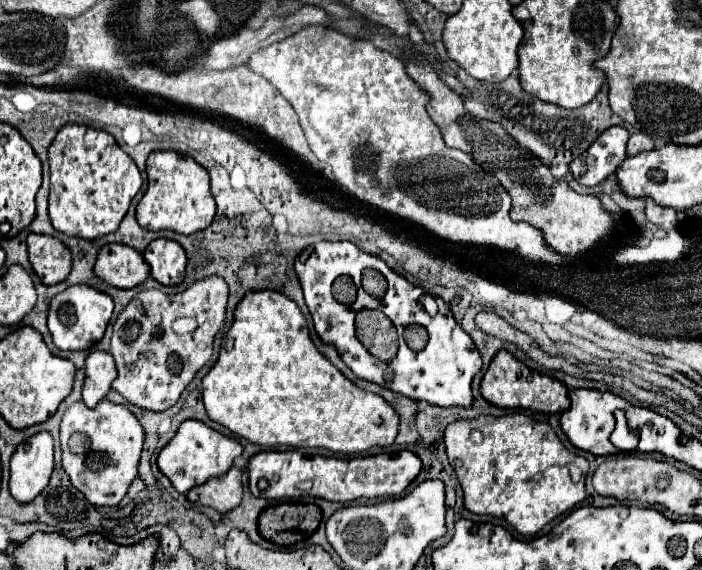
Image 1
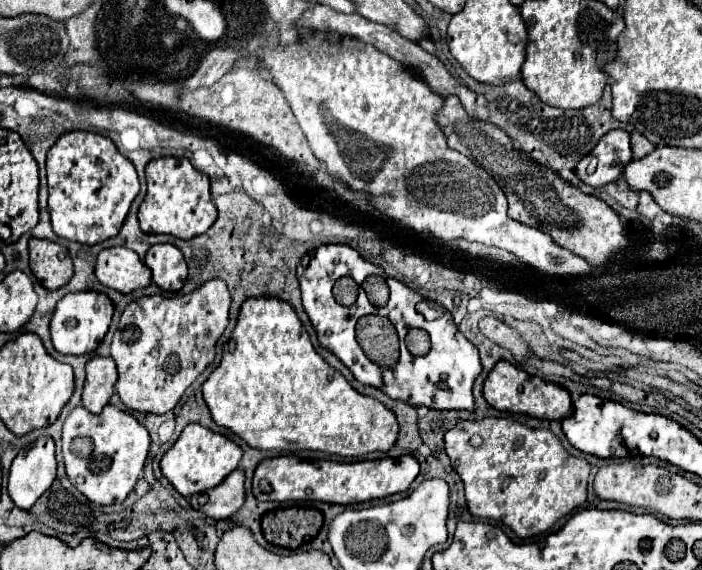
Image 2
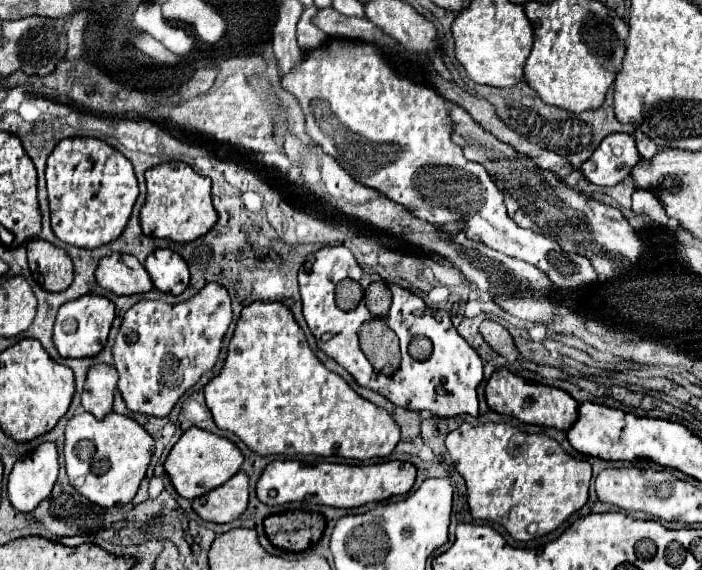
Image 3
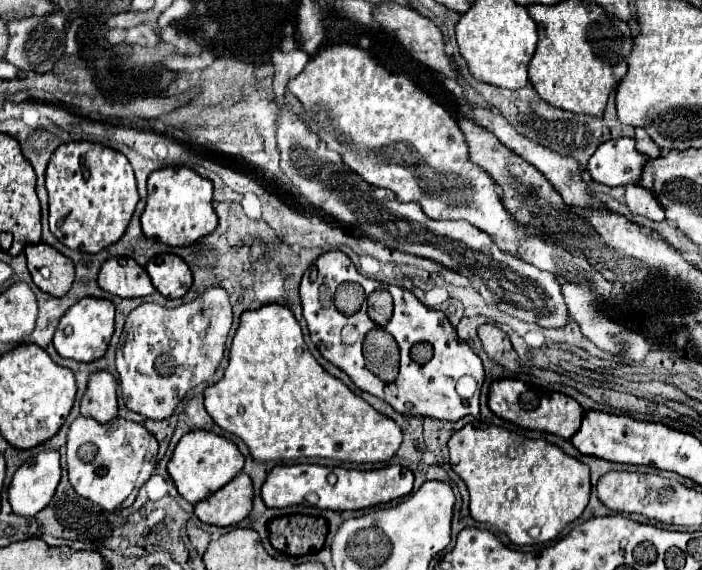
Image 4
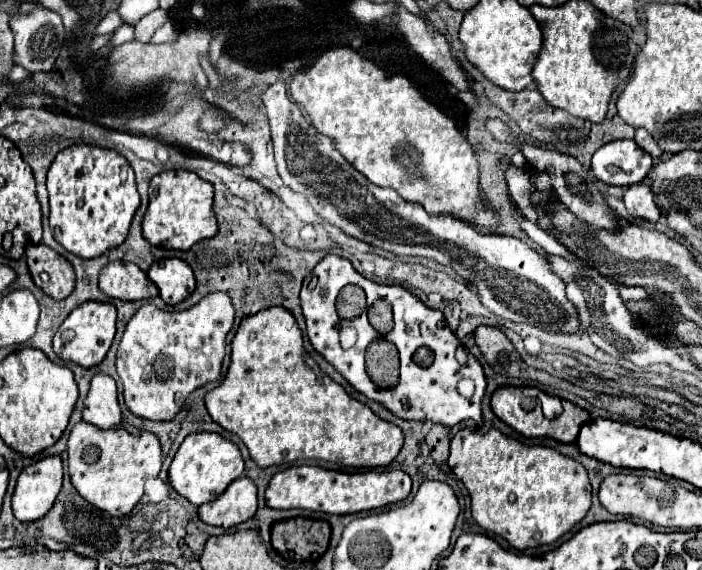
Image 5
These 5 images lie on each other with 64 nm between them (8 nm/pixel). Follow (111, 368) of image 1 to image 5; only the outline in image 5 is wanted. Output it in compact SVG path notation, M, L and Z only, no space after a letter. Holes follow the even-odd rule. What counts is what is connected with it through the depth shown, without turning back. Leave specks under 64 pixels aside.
M96 374L90 382L90 392L84 400L84 420L108 430L120 424L120 406L116 394L116 382L108 374Z

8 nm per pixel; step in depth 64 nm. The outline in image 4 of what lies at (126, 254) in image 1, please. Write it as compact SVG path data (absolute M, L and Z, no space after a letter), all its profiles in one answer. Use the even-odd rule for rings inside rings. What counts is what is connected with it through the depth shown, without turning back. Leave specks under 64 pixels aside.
M112 256L98 272L98 286L120 298L140 298L156 292L148 272L126 256Z

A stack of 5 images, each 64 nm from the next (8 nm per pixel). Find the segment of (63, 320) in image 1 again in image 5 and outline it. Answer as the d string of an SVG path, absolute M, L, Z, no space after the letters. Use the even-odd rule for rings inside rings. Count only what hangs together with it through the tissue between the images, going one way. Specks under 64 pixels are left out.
M90 300L90 302L76 306L66 316L62 326L54 334L54 352L58 358L62 358L66 362L76 362L84 368L94 368L104 360L104 356L112 344L114 332L116 332L116 308L114 308L114 304Z

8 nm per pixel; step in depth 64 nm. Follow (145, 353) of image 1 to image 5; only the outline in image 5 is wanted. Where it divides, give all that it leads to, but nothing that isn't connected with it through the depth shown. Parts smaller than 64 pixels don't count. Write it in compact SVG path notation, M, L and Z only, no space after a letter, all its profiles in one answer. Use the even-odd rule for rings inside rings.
M210 292L198 304L182 312L166 312L154 304L144 304L126 324L116 368L124 386L124 402L132 414L146 420L172 420L176 416L176 396L186 398L192 390L214 382L220 376L220 366L224 360L226 334L234 324L234 306L226 292Z

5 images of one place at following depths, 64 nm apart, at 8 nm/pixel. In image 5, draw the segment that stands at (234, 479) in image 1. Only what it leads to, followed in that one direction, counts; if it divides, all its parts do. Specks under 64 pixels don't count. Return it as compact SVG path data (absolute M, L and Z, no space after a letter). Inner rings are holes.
M240 476L216 500L202 504L198 508L198 516L204 524L232 528L252 518L256 514L256 506L258 502L254 482L246 476Z

